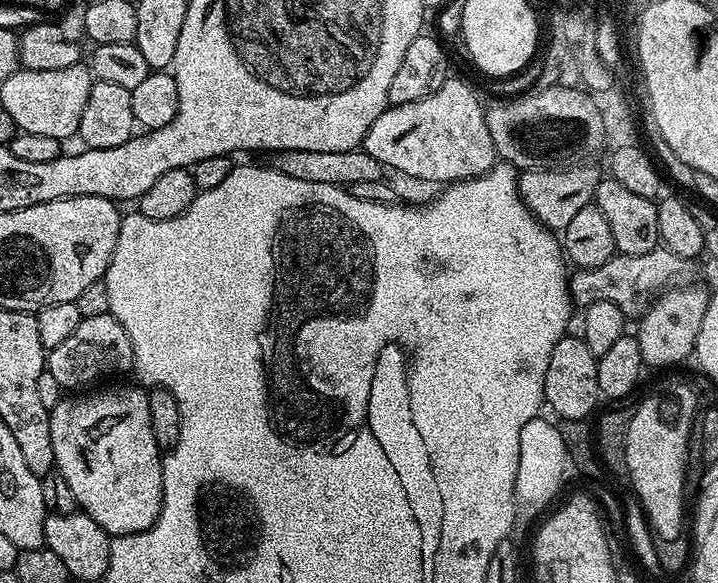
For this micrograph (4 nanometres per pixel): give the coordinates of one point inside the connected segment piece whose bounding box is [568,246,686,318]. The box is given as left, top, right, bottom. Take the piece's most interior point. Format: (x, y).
(634, 281)

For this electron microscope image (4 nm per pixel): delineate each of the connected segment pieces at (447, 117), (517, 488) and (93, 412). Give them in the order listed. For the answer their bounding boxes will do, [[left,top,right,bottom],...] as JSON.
[[362,78,498,186],[511,416,576,539],[50,387,164,537]]

